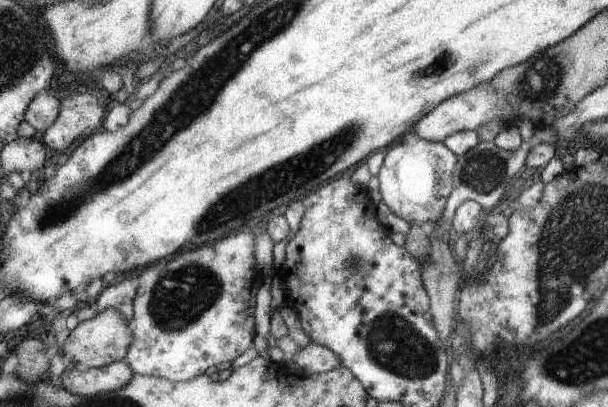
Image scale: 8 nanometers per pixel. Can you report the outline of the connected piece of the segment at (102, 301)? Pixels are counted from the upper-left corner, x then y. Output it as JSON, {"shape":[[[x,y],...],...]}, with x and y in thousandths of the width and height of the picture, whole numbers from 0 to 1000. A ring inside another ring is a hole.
{"shape":[[[207,686],[191,700],[176,700],[156,735],[160,764],[176,757],[191,759],[214,791],[220,776],[220,735],[224,727],[224,698],[217,686]]]}

